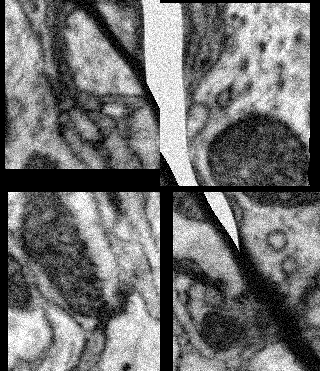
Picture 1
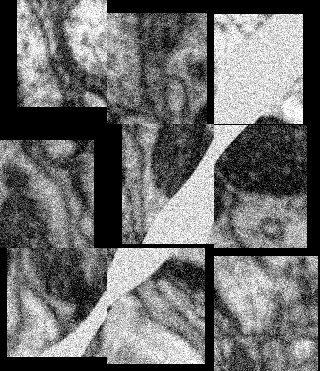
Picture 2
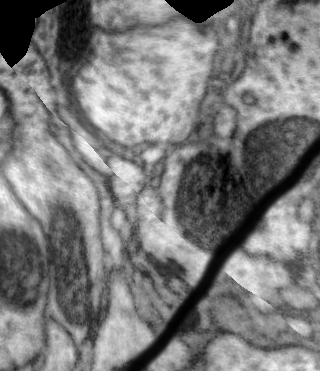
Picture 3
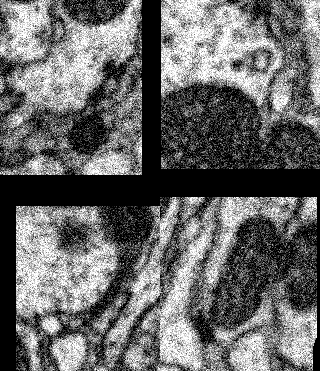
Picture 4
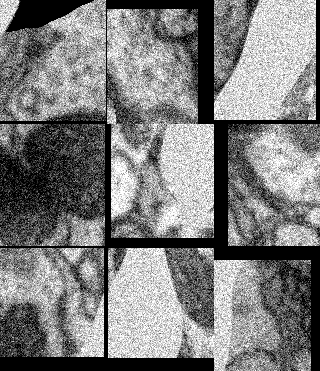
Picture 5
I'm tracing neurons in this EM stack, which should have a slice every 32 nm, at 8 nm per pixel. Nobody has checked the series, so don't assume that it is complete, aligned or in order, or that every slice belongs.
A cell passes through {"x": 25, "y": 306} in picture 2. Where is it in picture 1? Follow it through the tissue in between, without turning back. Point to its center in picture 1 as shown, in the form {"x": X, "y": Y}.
{"x": 67, "y": 346}

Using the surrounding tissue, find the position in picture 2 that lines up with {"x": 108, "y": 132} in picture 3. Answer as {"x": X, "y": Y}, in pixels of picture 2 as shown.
{"x": 82, "y": 66}

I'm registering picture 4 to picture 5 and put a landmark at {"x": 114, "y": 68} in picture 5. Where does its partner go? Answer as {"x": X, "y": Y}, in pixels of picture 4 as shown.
{"x": 90, "y": 83}

